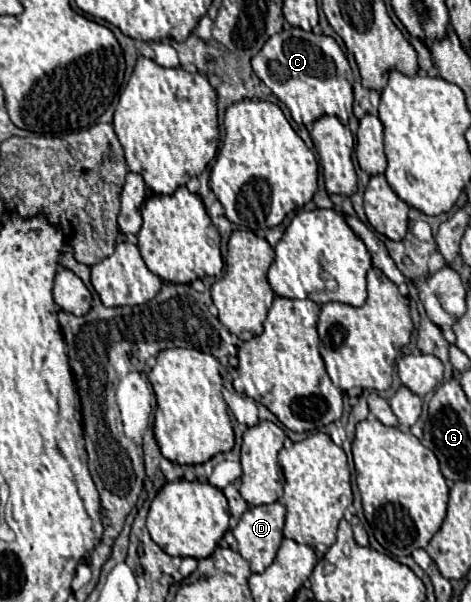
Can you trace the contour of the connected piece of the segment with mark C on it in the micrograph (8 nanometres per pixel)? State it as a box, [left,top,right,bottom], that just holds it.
[251,27,353,129]

